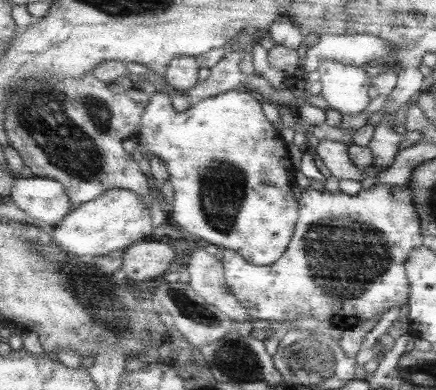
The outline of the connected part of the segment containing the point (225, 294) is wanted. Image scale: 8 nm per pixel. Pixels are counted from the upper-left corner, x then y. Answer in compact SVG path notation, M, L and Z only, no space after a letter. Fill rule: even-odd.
M196 251L189 263L188 283L205 302L214 305L232 321L250 325L252 316L225 280L224 265L208 251Z

